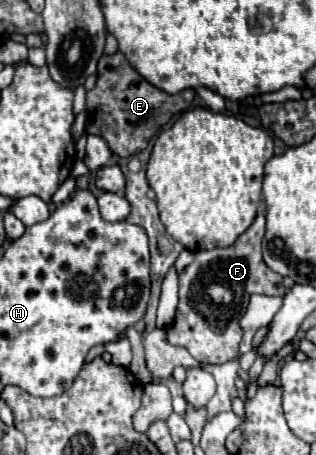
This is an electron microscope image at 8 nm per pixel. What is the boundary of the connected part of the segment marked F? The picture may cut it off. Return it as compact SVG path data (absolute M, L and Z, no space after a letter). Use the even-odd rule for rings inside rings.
M259 209L251 227L231 245L225 249L203 249L195 251L195 259L191 265L183 269L179 275L179 305L177 305L177 319L171 327L167 327L167 341L171 345L185 347L201 365L221 365L231 359L239 359L239 343L243 339L243 329L239 327L239 319L247 309L247 301L253 293L261 295L285 295L283 277L269 269L261 257L261 241L265 235L265 211Z

